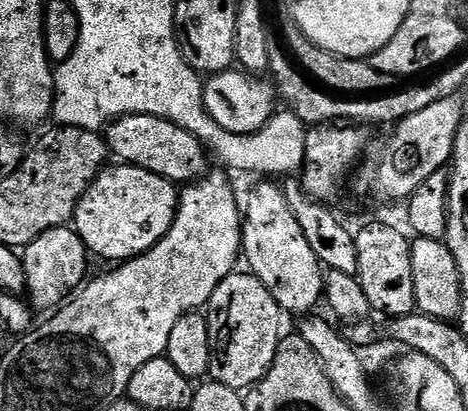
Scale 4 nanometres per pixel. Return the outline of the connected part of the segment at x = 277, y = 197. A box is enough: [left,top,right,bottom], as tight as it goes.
[241,180,325,316]

